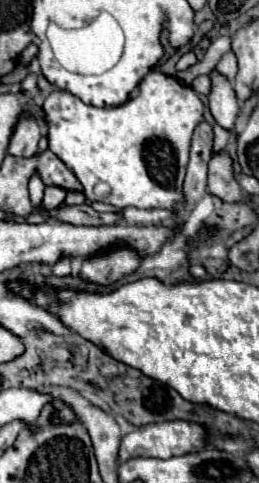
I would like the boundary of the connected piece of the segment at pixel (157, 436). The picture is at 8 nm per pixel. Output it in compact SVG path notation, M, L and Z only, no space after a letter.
M184 420L146 424L122 436L118 460L126 462L138 456L172 458L204 448L204 428Z

